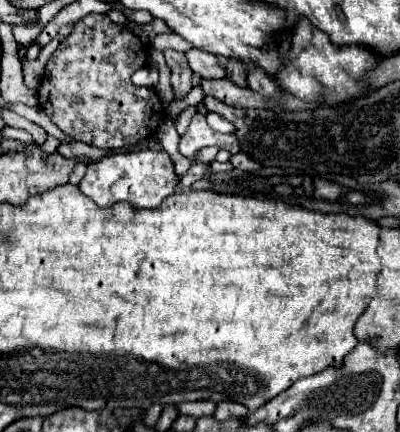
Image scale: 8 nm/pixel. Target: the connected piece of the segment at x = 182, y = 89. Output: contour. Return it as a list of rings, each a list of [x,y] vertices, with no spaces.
[[[165,50],[165,60],[167,60],[167,66],[171,68],[171,86],[173,86],[174,97],[181,100],[193,88],[193,84],[191,84],[191,74],[193,72],[189,70],[187,56],[183,52]]]

